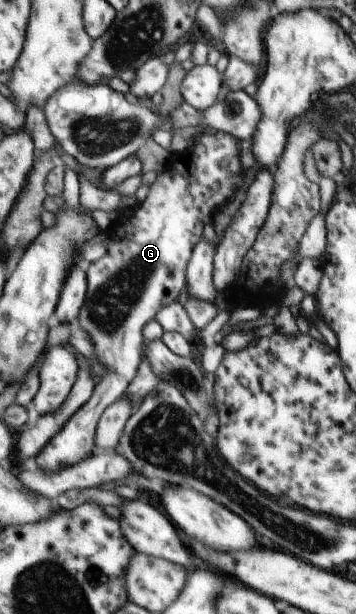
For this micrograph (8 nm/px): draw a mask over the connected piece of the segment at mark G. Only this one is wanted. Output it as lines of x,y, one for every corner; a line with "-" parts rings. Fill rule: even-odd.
206,126
201,134
202,138
196,138
185,150
196,151
198,155
198,179
190,175
187,163
181,155
172,156
169,166
159,173
153,183
149,185
146,198
136,204
132,217
128,223
123,224
118,236
111,236
104,255
96,261
84,266
85,278
88,280
88,292
76,317
76,325
89,333
93,341
93,355
90,361
96,361
104,368
102,376
94,375
94,387
90,397
66,420
60,431
53,435
48,443
36,454
36,468
45,474
53,474
62,468
73,466
85,460
93,454
94,434
101,414
112,402
125,393
126,387
133,381
137,373
138,364
142,360
142,348
144,346
142,328
145,323
155,319
157,311
176,301
178,293
184,287
184,269
186,261
192,257
194,244
201,239
202,227
210,221
212,209
222,207
228,199
234,197
236,189
240,189
244,181
244,169
240,167
238,153
247,142
239,140
232,134

